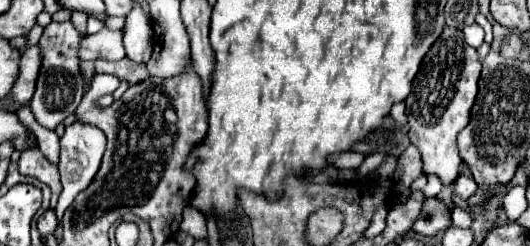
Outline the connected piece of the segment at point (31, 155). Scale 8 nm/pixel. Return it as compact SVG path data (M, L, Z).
M30 148L26 152L22 152L20 156L20 172L26 174L26 176L34 176L38 178L40 182L48 184L52 188L52 200L50 200L50 206L54 208L56 206L56 200L58 200L58 194L62 190L60 186L60 174L58 174L58 166L52 164L38 148Z

